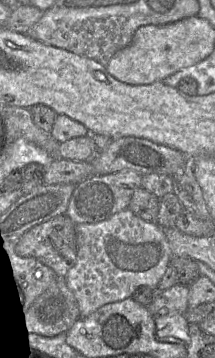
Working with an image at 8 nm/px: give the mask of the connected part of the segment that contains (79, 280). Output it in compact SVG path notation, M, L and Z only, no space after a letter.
M128 208L98 223L77 224L76 234L77 259L65 278L77 300L80 318L89 316L106 304L132 298L141 286L157 288L173 258L165 230L157 223L142 220Z

